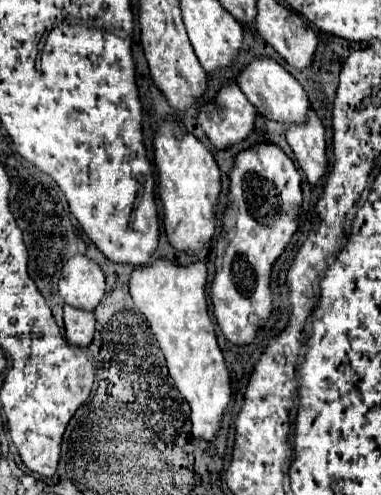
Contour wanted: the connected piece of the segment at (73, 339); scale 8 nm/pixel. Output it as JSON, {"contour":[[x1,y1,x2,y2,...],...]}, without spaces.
{"contour":[[73,306,63,308,65,320,65,338,71,346,87,348,95,336,95,316,93,312,83,312]]}

